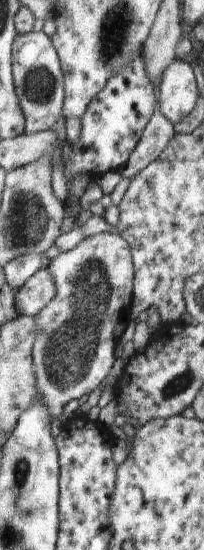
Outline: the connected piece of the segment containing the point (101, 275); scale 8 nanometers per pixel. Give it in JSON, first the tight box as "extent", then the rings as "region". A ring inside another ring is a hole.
{"extent":[32,232,135,419],"region":[[[113,232],[85,237],[74,249],[51,259],[47,268],[53,277],[56,293],[34,317],[36,337],[32,346],[32,367],[38,398],[54,419],[62,413],[67,402],[89,395],[109,374],[116,360],[115,347],[131,321],[135,271],[129,243]]]}

